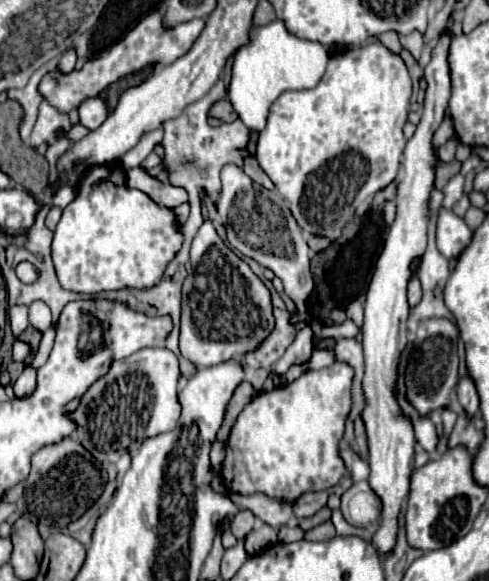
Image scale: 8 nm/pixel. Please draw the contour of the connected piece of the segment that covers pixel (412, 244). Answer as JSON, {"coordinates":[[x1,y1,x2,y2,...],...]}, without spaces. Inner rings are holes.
{"coordinates":[[449,17,447,33,443,33,431,53,431,61,425,67,425,101,421,121,417,125,415,135,407,141,401,171,397,177,397,217,389,229,385,239,383,251,379,255,379,263,375,265,375,275,367,287,367,301,365,301,365,323,361,327,363,335,363,351,365,351,365,377,363,377,363,393,367,399,367,407,363,411,363,421,369,437,369,467,371,477,369,485,377,493,383,503,381,521,373,535,373,545,377,547,379,555,385,559,391,555,397,533,399,533,399,513,403,509,405,499,409,497,409,475,411,475,411,461,413,461,413,447,415,447,415,433,411,419,403,413,397,401,397,367,403,349,407,347,407,317,409,317,409,303,407,303,407,285,411,277,417,273,413,269,413,261,421,259,427,249,427,223,429,223,429,197,433,191,435,169,437,169,437,149,433,147,433,135,441,125,449,99,451,99,451,69,449,69,449,43,451,35,449,29,453,25,453,17]]}

